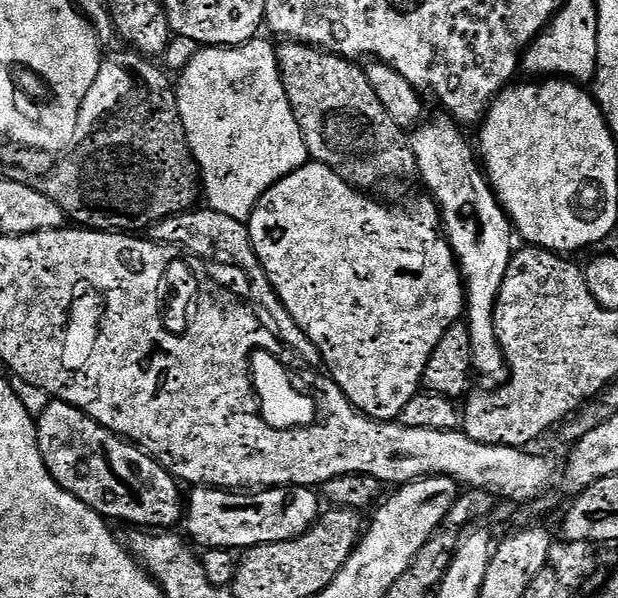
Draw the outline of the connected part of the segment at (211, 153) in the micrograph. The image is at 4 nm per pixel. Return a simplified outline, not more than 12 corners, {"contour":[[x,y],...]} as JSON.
{"contour":[[276,45],[200,47],[174,89],[206,207],[250,221],[309,160]]}

